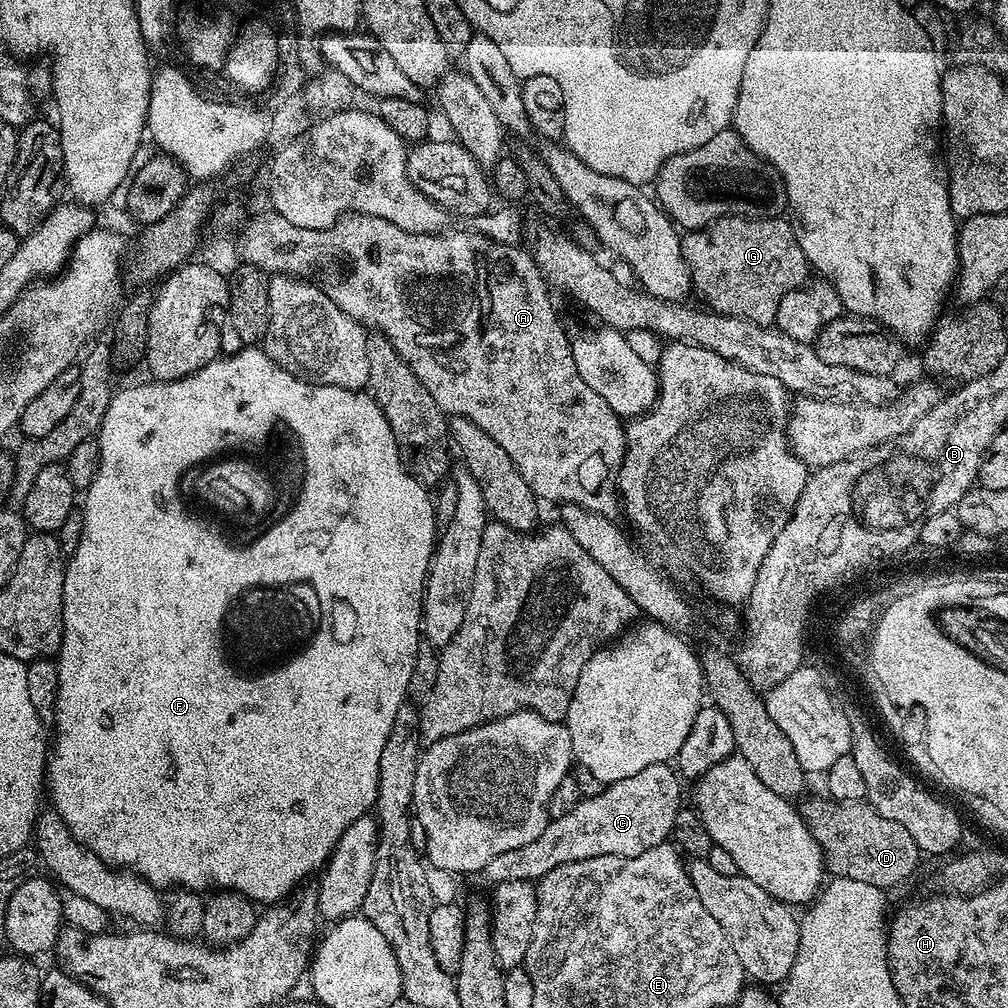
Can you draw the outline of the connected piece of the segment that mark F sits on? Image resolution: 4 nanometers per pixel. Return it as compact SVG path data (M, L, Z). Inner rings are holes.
M253 346L253 347L251 347L251 348L244 348L244 349L242 349L242 351L240 351L240 352L233 352L233 353L231 353L231 354L224 354L224 355L221 355L221 356L220 356L220 357L219 357L219 358L217 358L217 359L215 359L215 360L212 360L212 361L211 361L211 362L209 362L209 363L208 363L208 364L207 364L207 365L206 365L206 366L202 366L202 367L201 367L201 368L199 368L199 369L198 369L198 371L197 371L197 372L195 372L195 373L194 373L194 374L190 374L190 375L189 375L189 376L187 376L187 377L186 377L186 378L182 378L182 379L181 379L181 380L166 380L166 381L163 381L163 382L151 382L151 383L152 383L152 384L136 384L136 385L134 385L134 386L133 386L133 388L124 388L124 389L122 389L122 390L121 390L121 392L120 392L120 389L119 389L119 391L117 391L117 392L116 392L116 393L115 393L115 395L113 395L113 397L112 397L112 401L111 401L111 402L110 402L110 406L109 406L109 407L108 407L108 409L107 409L107 410L106 410L106 418L105 418L105 419L104 419L104 421L103 421L103 422L102 422L102 426L101 426L101 427L100 427L100 430L99 430L99 433L98 433L98 443L99 443L99 445L100 445L100 469L99 469L99 470L98 470L98 474L97 474L97 475L96 475L96 477L95 477L95 478L94 478L94 482L93 482L93 483L92 483L92 485L90 485L90 486L89 486L89 487L88 487L88 489L87 489L87 490L86 490L86 495L85 495L85 496L88 496L88 497L86 497L86 498L85 498L85 500L84 500L84 497L83 497L83 500L82 500L82 511L83 511L83 514L84 514L84 525L83 525L83 526L82 526L82 538L81 538L81 539L80 539L80 541L79 541L79 542L78 542L78 550L74 550L74 554L73 554L73 555L72 555L72 556L69 556L69 557L67 557L67 560L66 560L66 563L65 563L65 566L64 566L64 585L63 585L63 586L62 586L62 606L63 606L63 607L64 607L64 633L63 633L63 634L62 634L62 638L61 638L61 639L60 639L60 650L59 650L59 653L58 653L58 663L57 663L57 666L56 666L56 669L57 669L57 670L58 670L58 702L57 702L57 703L56 703L56 722L55 722L55 725L54 725L54 731L56 731L56 732L57 732L57 736L56 736L56 744L55 744L55 740L54 740L54 747L53 747L53 748L52 748L52 749L51 749L51 752L50 752L50 755L49 755L49 757L48 757L48 759L47 759L47 761L46 761L46 792L47 792L47 795L48 795L48 792L49 792L49 794L50 794L50 795L52 795L52 804L51 804L51 807L52 807L52 808L53 808L53 809L54 809L54 810L55 810L55 812L56 812L56 813L58 813L58 814L59 814L59 815L60 815L60 817L61 817L61 818L62 818L62 822L66 822L66 826L67 826L67 827L68 827L68 829L69 829L69 830L70 830L70 834L74 834L74 838L75 838L75 839L76 839L76 841L77 841L77 842L79 842L79 844L83 844L83 845L84 845L84 847L85 847L85 848L87 848L87 849L88 849L88 851L89 851L89 852L92 852L92 853L93 853L93 854L95 854L95 855L96 855L96 857L97 857L97 858L99 858L99 859L100 859L100 860L103 860L103 861L104 861L104 863L105 863L105 864L110 864L110 865L112 865L112 867L113 867L113 868L115 868L115 869L117 869L117 870L120 870L120 869L124 869L124 870L127 870L127 871L129 871L129 872L134 872L134 873L136 873L136 875L138 875L138 876L140 876L140 877L142 877L142 879L144 879L144 880L149 880L149 882L151 882L151 883L152 883L152 885L153 885L153 886L154 886L154 887L156 887L156 889L157 889L157 890L168 890L168 889L171 889L171 888L172 888L172 887L173 887L173 886L175 886L175 887L176 887L176 888L187 888L187 889L189 889L189 890L191 890L191 891L194 891L194 892L198 892L198 893L203 893L203 892L204 892L204 891L205 891L205 889L204 889L204 888L212 888L212 889L208 889L208 890L231 890L231 891L234 891L234 892L241 892L241 893L242 893L242 894L243 894L243 895L244 895L244 896L246 896L246 897L248 897L248 899L249 899L249 900L251 900L251 901L253 901L253 902L255 902L255 903L256 903L256 904L257 904L257 905L260 905L260 906L271 906L271 905L273 905L273 904L275 904L275 903L277 903L277 902L279 902L279 901L281 901L281 900L283 900L283 899L285 899L285 898L287 898L287 897L289 897L289 896L291 896L291 895L292 895L292 893L293 893L293 892L295 892L295 891L297 891L297 889L299 889L299 888L300 888L300 887L301 887L301 885L303 885L303 884L304 884L304 883L305 883L305 881L307 881L307 880L304 880L304 879L306 879L306 878L307 878L307 876L308 876L308 875L310 875L310 874L311 874L311 872L315 872L315 874L316 874L316 873L319 873L319 872L320 872L320 871L321 871L321 869L323 869L323 868L324 868L324 867L325 867L325 865L326 865L326 864L327 864L327 862L328 862L328 860L329 860L329 859L330 859L330 858L331 858L331 856L332 856L332 852L333 852L333 851L334 851L334 850L335 850L335 846L336 846L336 843L337 843L337 842L338 842L338 841L339 841L339 839L340 839L340 838L342 838L342 834L343 834L343 831L344 831L344 830L346 830L346 828L347 828L347 827L348 827L348 826L350 826L350 824L351 824L351 823L352 823L352 822L354 822L354 820L355 820L355 819L358 819L358 818L362 818L362 817L363 817L363 816L366 816L366 815L369 815L369 813L371 813L371 812L372 812L372 811L373 811L373 808L374 808L374 805L375 805L375 803L376 803L376 795L377 795L377 794L378 794L378 766L379 766L379 765L380 765L380 763L381 763L381 762L382 762L382 758L383 758L383 757L384 757L384 756L385 756L385 755L384 755L384 751L385 751L385 750L386 750L386 738L390 738L390 730L391 730L391 729L392 729L392 727L393 727L393 726L394 726L394 714L398 714L398 710L399 710L399 709L400 709L400 707L401 707L401 706L402 706L402 705L404 705L404 704L405 704L405 702L406 702L406 701L407 701L407 700L408 700L408 699L409 699L409 696L408 696L408 687L410 687L410 686L411 686L411 684L412 684L412 675L414 675L414 674L415 674L415 672L416 672L416 659L418 659L418 658L419 658L419 656L420 656L420 644L421 644L421 645L422 645L422 617L423 617L423 614L424 614L424 583L426 583L426 582L427 582L427 580L428 580L428 573L429 573L429 571L430 571L430 569L431 569L431 566L432 566L432 554L433 554L433 552L435 552L435 551L436 551L436 542L437 542L437 539L438 539L438 529L437 529L437 527L436 527L436 510L435 510L435 507L434 507L434 500L433 500L433 497L432 497L432 496L431 496L431 495L430 495L430 492L429 492L429 489L427 489L427 488L425 488L425 487L424 487L424 485L423 485L423 484L420 484L420 483L418 483L418 482L417 482L417 481L416 481L416 479L415 479L415 478L413 478L413 476L412 476L412 475L410 475L410 474L409 474L409 472L408 472L408 471L407 471L407 470L405 470L405 469L404 469L404 463L403 463L403 462L402 462L402 458L401 458L401 457L400 457L400 451L399 451L399 450L398 450L398 446L397 446L397 445L396 445L396 439L395 439L395 438L394 438L394 434L393 434L393 433L392 433L392 431L391 431L391 430L390 430L390 422L386 422L386 414L382 414L382 410L381 410L381 409L380 409L380 407L379 407L379 406L378 406L378 402L377 402L377 401L376 401L376 400L375 400L375 398L374 398L374 397L372 397L372 395L370 395L370 394L369 394L369 393L368 393L368 392L367 392L367 391L364 391L364 390L353 390L353 389L351 389L351 388L343 388L343 387L342 387L342 386L326 386L326 385L325 385L325 384L313 384L313 383L311 383L311 382L309 382L309 381L307 381L307 380L305 380L305 379L303 379L303 378L301 378L301 377L299 377L299 376L295 376L295 374L293 374L293 373L292 373L292 372L287 372L287 370L286 370L286 369L284 369L284 368L283 368L283 367L282 367L282 366L278 366L278 365L277 365L277 364L276 364L276 363L275 363L275 362L274 362L274 361L273 361L273 360L272 360L272 359L270 359L270 357L268 357L268 356L267 356L267 355L266 355L266 353L264 353L264 350L263 350L263 347L260 347L260 346ZM287 464L289 464L289 466L290 466L290 467L292 467L292 468L297 468L297 472L296 472L296 473L294 473L294 474L293 474L293 476L280 476L280 475L282 475L282 474L283 474L283 472L284 472L284 467L286 467L286 466L287 466ZM304 576L308 576L308 580L312 580L312 584L316 584L316 586L312 586L312 584L304 584L304 582L294 582L294 580L304 580ZM256 580L288 580L288 582L284 582L284 584L268 584L268 582L260 582L260 584L256 584ZM220 646L222 646L222 650L228 650L228 652L230 652L230 656L232 656L232 658L234 658L234 660L236 660L236 664L238 664L238 674L240 674L240 680L236 680L236 676L232 676L232 672L228 672L228 668L224 668L224 660L220 660Z

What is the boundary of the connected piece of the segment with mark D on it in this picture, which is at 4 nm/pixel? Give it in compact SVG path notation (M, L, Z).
M831 798L808 800L802 804L804 825L810 830L818 846L824 851L824 867L832 876L854 878L891 890L895 884L908 880L916 872L922 853L918 842L898 822L882 818L871 804L861 802L838 802Z

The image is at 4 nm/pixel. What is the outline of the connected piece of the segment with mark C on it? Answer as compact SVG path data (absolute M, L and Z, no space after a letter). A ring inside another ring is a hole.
M655 764L638 770L638 774L630 778L622 778L622 782L604 786L596 797L581 799L570 814L562 814L557 820L549 819L546 830L542 830L534 842L490 858L482 873L483 879L488 879L492 886L519 880L539 882L550 870L566 862L599 856L637 856L665 843L672 835L674 818L682 807L680 784L682 780L675 767Z

